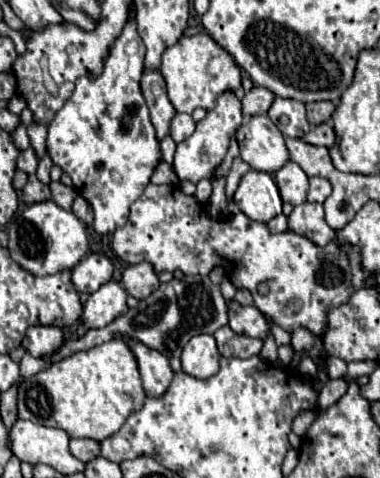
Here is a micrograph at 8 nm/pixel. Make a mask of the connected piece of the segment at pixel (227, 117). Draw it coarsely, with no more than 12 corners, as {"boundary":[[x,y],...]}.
{"boundary":[[232,90],[176,146],[180,180],[210,178],[242,124]]}

